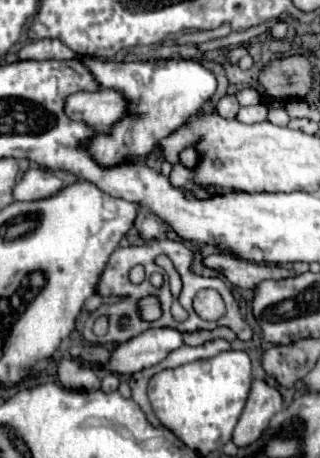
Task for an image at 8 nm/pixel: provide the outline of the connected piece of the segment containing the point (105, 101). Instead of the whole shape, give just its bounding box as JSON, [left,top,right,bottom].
[66,90,130,128]

